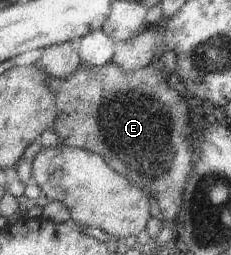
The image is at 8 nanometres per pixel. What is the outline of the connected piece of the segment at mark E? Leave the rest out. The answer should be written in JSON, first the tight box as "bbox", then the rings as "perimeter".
{"bbox":[47,60,195,220],"perimeter":[[[156,60],[132,72],[125,72],[110,62],[105,66],[81,64],[68,78],[48,77],[47,86],[55,94],[59,108],[59,116],[52,126],[54,135],[51,140],[61,146],[82,148],[102,156],[112,169],[157,199],[163,218],[173,220],[180,216],[183,209],[183,195],[188,178],[191,178],[190,170],[194,170],[195,165],[192,164],[190,142],[180,138],[180,126],[186,128],[188,99],[182,98],[181,92],[178,94],[174,88],[170,88],[158,70]]]}

